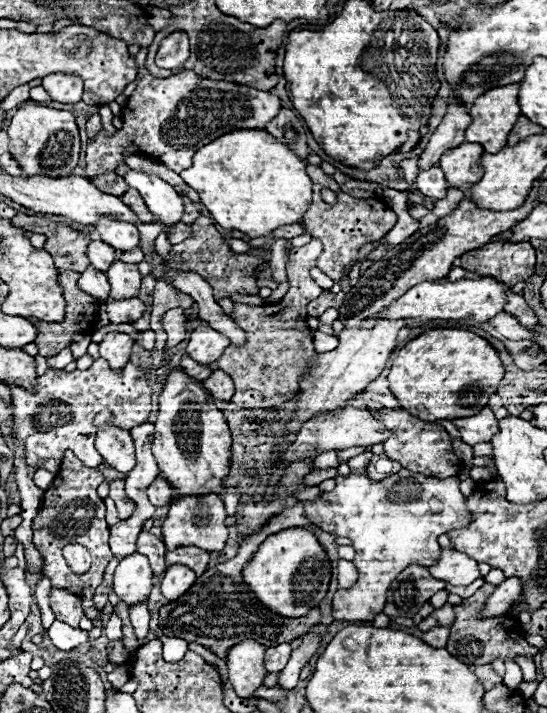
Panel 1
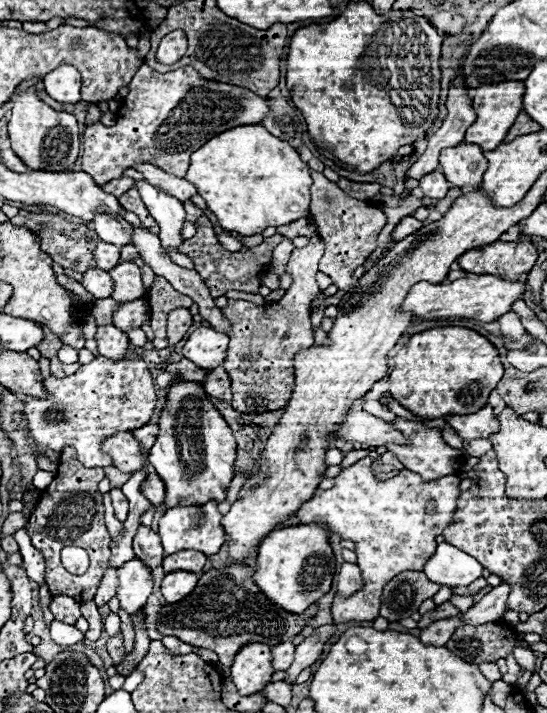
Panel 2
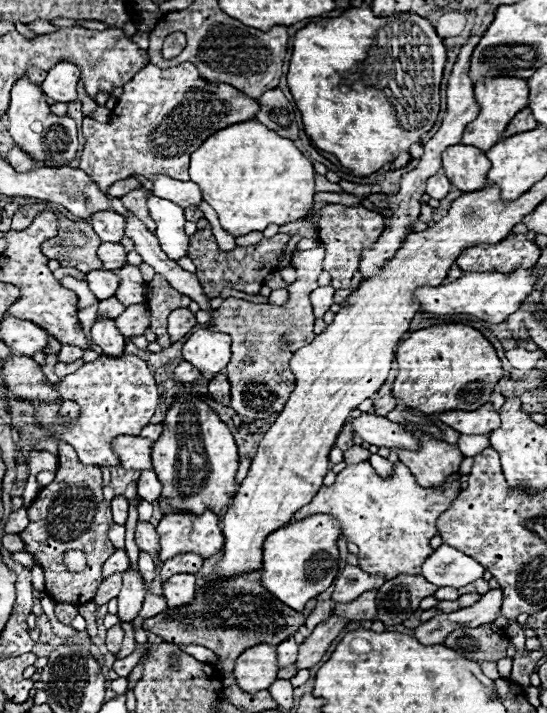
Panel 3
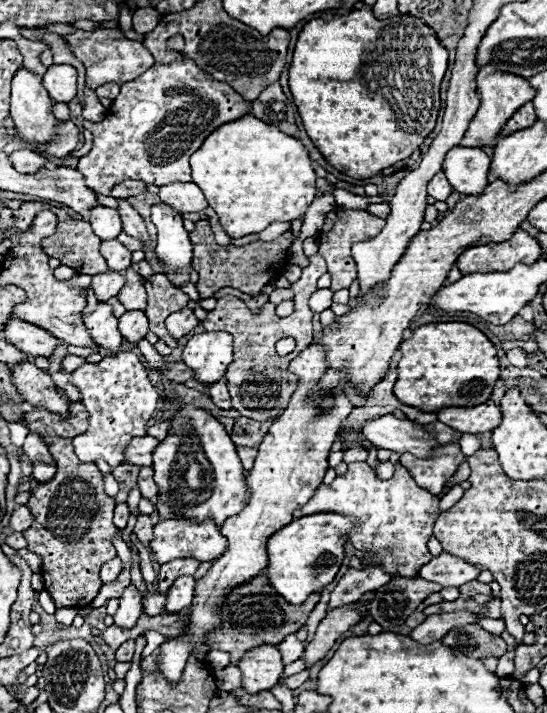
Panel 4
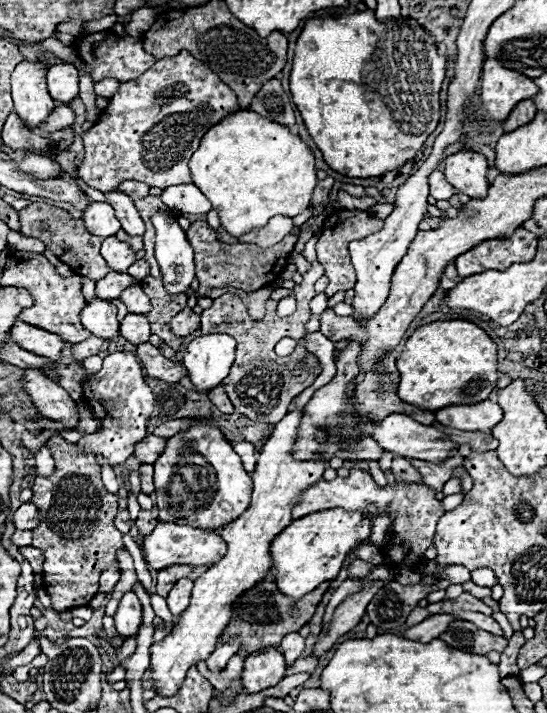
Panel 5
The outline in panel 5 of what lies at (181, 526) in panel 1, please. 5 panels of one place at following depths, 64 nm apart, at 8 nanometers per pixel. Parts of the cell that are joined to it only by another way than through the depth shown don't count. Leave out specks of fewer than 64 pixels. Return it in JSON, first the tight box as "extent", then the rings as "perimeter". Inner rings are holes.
{"extent":[142,522,226,570],"perimeter":[[[162,522],[154,528],[150,536],[142,540],[142,554],[148,562],[150,570],[162,570],[172,564],[192,564],[192,566],[212,566],[226,554],[226,544],[222,542],[222,536],[218,532],[208,532],[192,526],[180,526],[174,522]]]}

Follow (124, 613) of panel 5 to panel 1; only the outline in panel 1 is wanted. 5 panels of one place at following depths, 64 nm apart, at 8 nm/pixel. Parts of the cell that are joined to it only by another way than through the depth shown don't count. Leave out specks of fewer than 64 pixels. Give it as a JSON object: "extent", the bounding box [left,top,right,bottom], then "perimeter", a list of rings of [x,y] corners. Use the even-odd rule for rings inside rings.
{"extent":[114,554,152,606],"perimeter":[[[130,554],[120,560],[114,572],[114,590],[130,606],[142,602],[152,590],[152,570],[144,554]]]}

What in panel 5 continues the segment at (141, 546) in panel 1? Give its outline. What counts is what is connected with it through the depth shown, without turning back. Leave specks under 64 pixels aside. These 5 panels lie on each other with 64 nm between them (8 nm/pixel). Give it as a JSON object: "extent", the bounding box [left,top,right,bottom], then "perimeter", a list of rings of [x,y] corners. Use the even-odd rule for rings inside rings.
{"extent":[136,510,158,538],"perimeter":[[[142,510],[140,516],[138,516],[138,520],[136,520],[136,528],[138,528],[138,532],[140,532],[142,538],[144,538],[146,534],[150,534],[150,530],[154,530],[156,524],[158,524],[158,520],[156,520],[154,514],[148,512],[148,510]]]}

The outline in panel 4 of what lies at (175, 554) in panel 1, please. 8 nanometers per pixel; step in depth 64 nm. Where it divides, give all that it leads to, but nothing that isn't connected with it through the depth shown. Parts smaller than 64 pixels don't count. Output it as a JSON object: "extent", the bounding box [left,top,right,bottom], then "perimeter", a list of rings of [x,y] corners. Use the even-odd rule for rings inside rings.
{"extent":[158,558,200,594],"perimeter":[[[178,558],[168,564],[162,564],[160,572],[158,572],[158,592],[166,594],[166,590],[174,578],[184,576],[184,574],[194,574],[198,566],[200,566],[200,562],[196,558]]]}

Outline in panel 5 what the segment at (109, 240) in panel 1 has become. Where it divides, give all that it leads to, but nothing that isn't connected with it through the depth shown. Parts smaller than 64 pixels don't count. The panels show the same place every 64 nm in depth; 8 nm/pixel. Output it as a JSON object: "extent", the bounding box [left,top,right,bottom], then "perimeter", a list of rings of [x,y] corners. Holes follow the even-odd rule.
{"extent":[82,202,120,238],"perimeter":[[[90,202],[90,206],[84,210],[82,220],[88,232],[100,238],[114,236],[120,230],[120,222],[114,214],[114,208],[104,202]]]}

